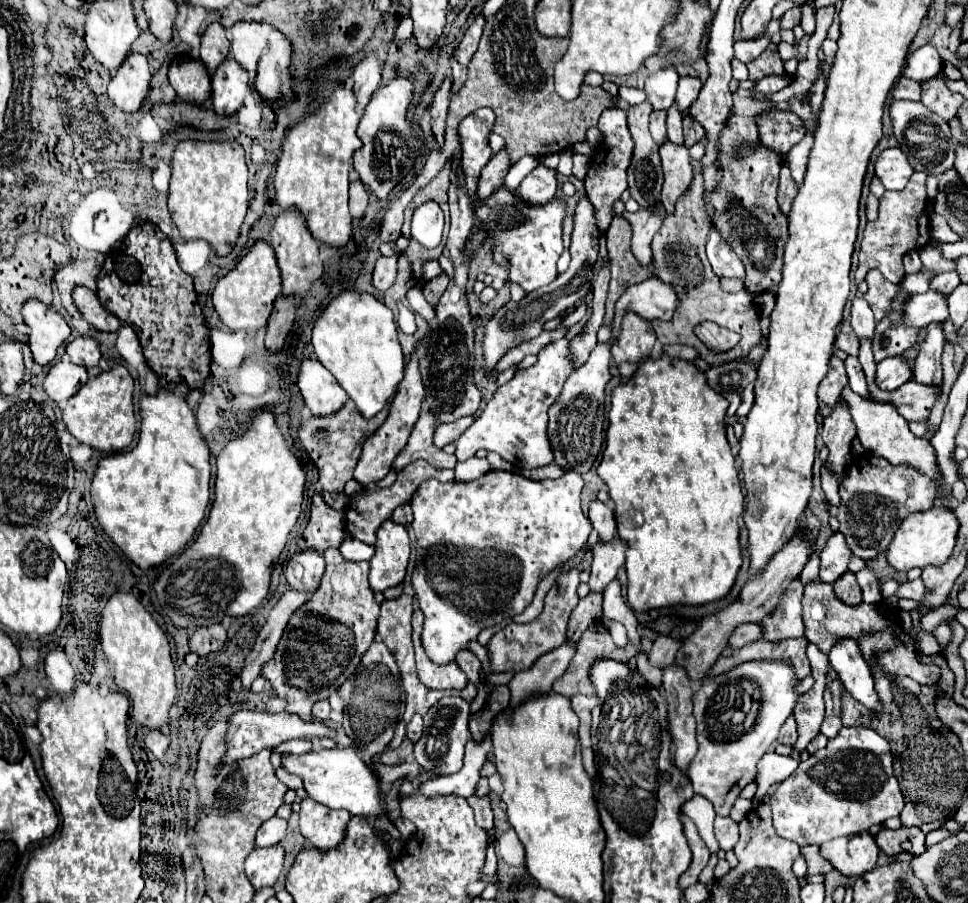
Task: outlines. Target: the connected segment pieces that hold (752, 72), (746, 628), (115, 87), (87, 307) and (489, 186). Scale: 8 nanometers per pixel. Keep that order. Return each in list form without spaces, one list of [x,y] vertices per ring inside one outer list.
[[[771,42],[759,58],[755,58],[747,64],[747,68],[749,68],[749,80],[753,80],[753,82],[761,80],[769,74],[783,74],[783,60],[777,54],[777,44]]]
[[[741,624],[737,626],[737,630],[733,632],[733,636],[729,638],[729,646],[731,648],[743,648],[745,644],[757,642],[763,636],[763,628],[761,624]]]
[[[131,54],[109,84],[111,102],[123,112],[137,112],[149,98],[151,76],[147,58],[141,54]]]
[[[77,286],[73,290],[73,302],[81,316],[99,332],[117,332],[121,328],[119,318],[115,318],[97,298],[97,292],[87,286]]]
[[[505,148],[501,152],[493,154],[491,160],[487,162],[487,166],[481,172],[477,196],[487,200],[489,194],[493,194],[497,188],[501,188],[501,184],[505,182],[505,176],[507,176],[509,166],[511,166],[511,160],[509,160],[509,154],[507,154]]]

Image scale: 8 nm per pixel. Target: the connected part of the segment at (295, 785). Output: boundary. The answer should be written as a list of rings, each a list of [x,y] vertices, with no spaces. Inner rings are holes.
[[[283,766],[277,768],[277,778],[279,778],[287,788],[291,788],[291,790],[299,790],[299,788],[303,786],[303,780],[301,780],[297,774],[291,774],[291,772],[283,770]]]

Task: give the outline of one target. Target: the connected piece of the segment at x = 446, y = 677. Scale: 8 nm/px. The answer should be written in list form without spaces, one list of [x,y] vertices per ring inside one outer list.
[[[415,608],[413,612],[413,644],[415,644],[415,656],[417,656],[417,674],[419,680],[429,688],[449,688],[449,690],[461,690],[467,684],[467,676],[456,662],[446,665],[438,665],[429,660],[423,646],[421,646],[421,628],[423,628],[423,616],[421,610]]]

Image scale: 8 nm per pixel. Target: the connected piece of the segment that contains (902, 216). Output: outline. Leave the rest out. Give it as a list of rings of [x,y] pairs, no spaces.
[[[915,172],[905,190],[885,192],[879,204],[879,218],[867,222],[863,232],[863,242],[859,250],[859,266],[855,272],[855,284],[859,284],[871,268],[879,268],[883,276],[891,282],[901,282],[905,278],[903,256],[913,250],[921,250],[929,242],[929,216],[927,214],[927,192],[925,192],[925,172]]]

